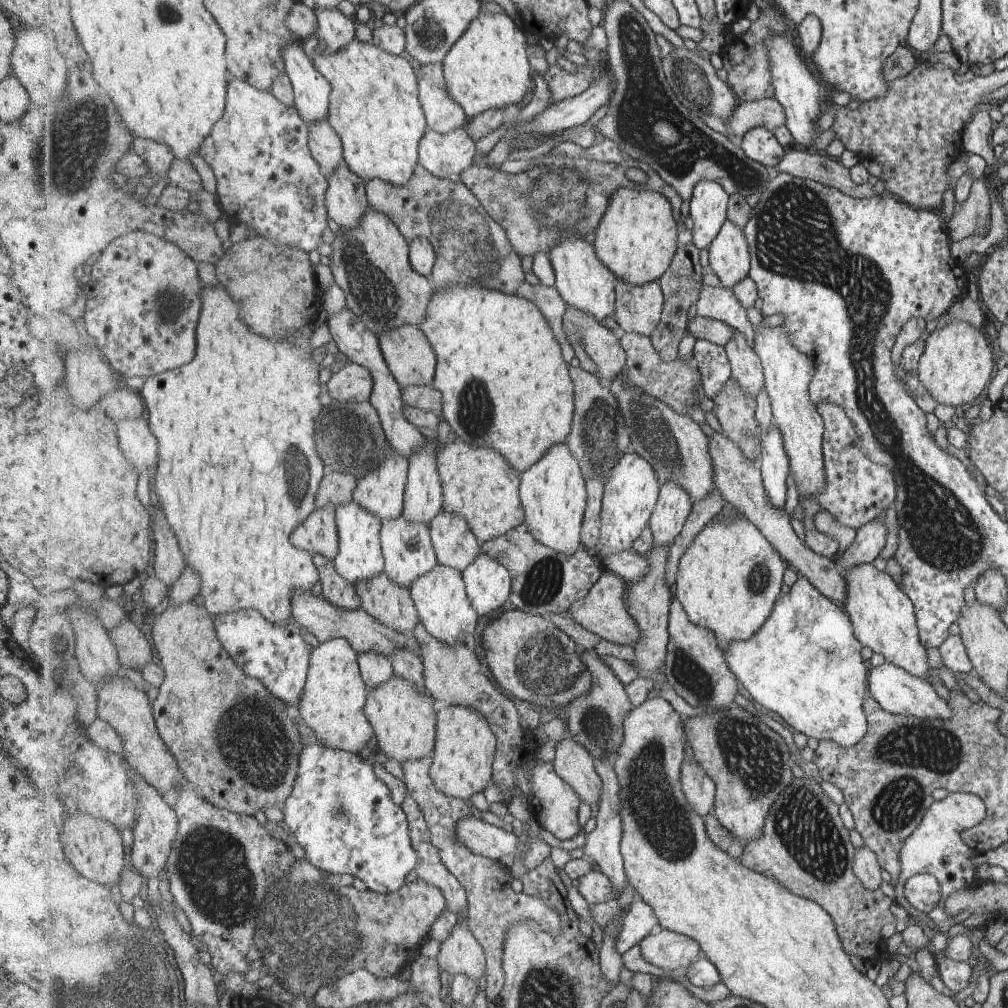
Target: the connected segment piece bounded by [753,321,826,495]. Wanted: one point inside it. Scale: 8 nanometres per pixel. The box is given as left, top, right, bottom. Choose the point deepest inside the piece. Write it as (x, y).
(789, 372)

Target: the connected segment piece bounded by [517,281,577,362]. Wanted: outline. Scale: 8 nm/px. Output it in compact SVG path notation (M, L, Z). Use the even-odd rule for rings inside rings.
M523 281L518 288L518 295L528 298L542 310L545 318L554 330L556 337L562 344L562 351L567 362L577 359L576 350L564 333L564 316L568 307L566 300L561 296L558 288L548 287L541 282L538 285Z

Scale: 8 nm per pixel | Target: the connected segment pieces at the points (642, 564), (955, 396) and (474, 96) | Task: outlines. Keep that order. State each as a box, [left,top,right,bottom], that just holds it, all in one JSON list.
[[603,548,650,584],[918,319,991,412],[441,10,534,120]]

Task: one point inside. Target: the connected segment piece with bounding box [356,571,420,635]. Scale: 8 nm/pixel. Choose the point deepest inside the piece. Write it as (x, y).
(393, 605)

